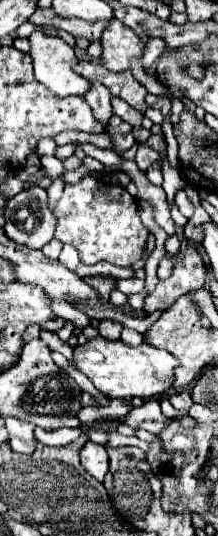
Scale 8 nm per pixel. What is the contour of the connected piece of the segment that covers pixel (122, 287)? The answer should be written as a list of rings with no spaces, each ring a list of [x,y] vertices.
[[[134,277],[130,279],[115,278],[114,281],[117,289],[126,295],[141,293],[145,287],[144,280]]]

